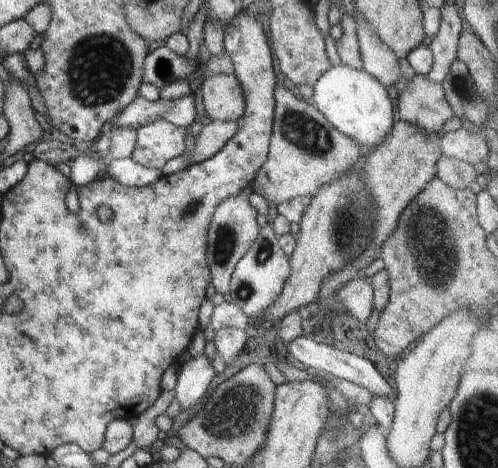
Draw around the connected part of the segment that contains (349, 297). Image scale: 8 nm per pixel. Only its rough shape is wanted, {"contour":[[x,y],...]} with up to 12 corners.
{"contour":[[354,278],[337,297],[358,322],[374,310],[369,278]]}

